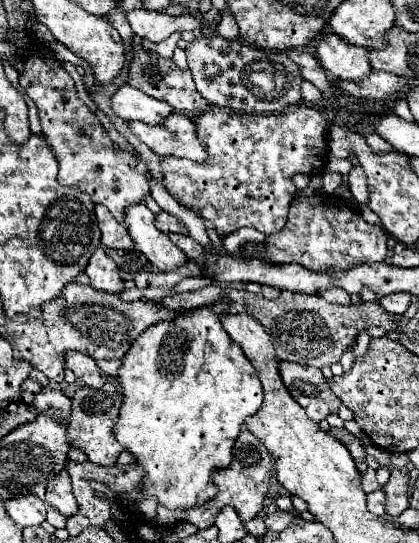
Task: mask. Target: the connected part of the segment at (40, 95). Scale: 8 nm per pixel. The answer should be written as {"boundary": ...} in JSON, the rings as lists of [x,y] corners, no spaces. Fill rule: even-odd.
{"boundary":[[[42,48],[42,58],[36,52],[28,58],[24,74],[20,76],[20,86],[38,108],[42,134],[60,164],[60,184],[80,188],[80,192],[86,192],[94,204],[104,204],[122,226],[128,226],[124,220],[126,208],[140,204],[150,196],[150,170],[146,162],[138,154],[124,152],[110,140],[98,116],[78,98],[70,74],[46,48]]]}

